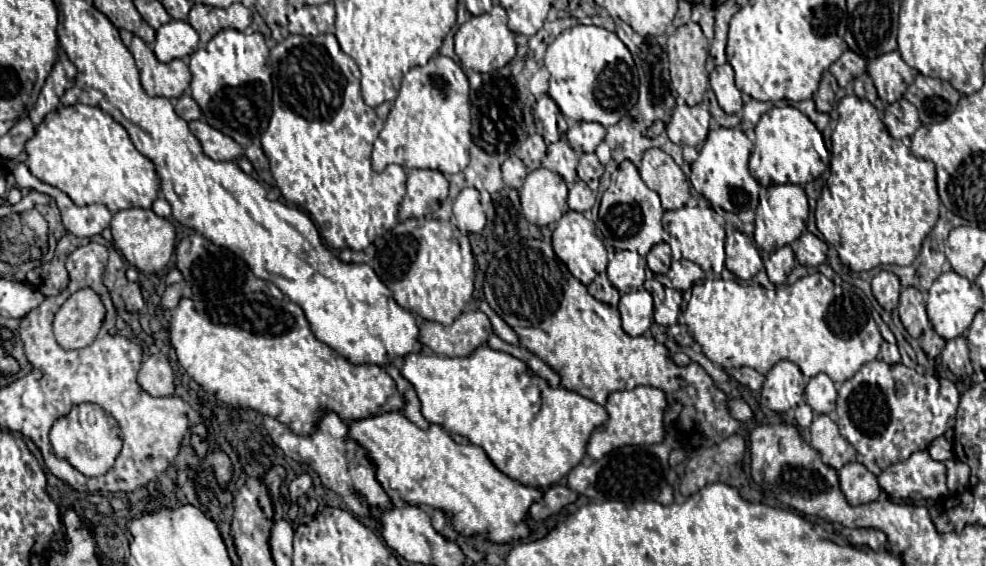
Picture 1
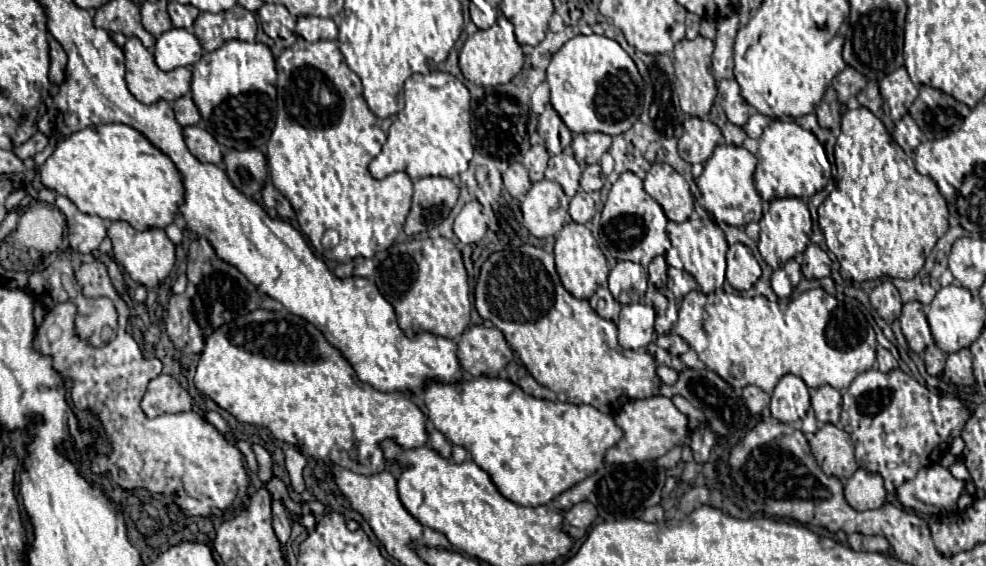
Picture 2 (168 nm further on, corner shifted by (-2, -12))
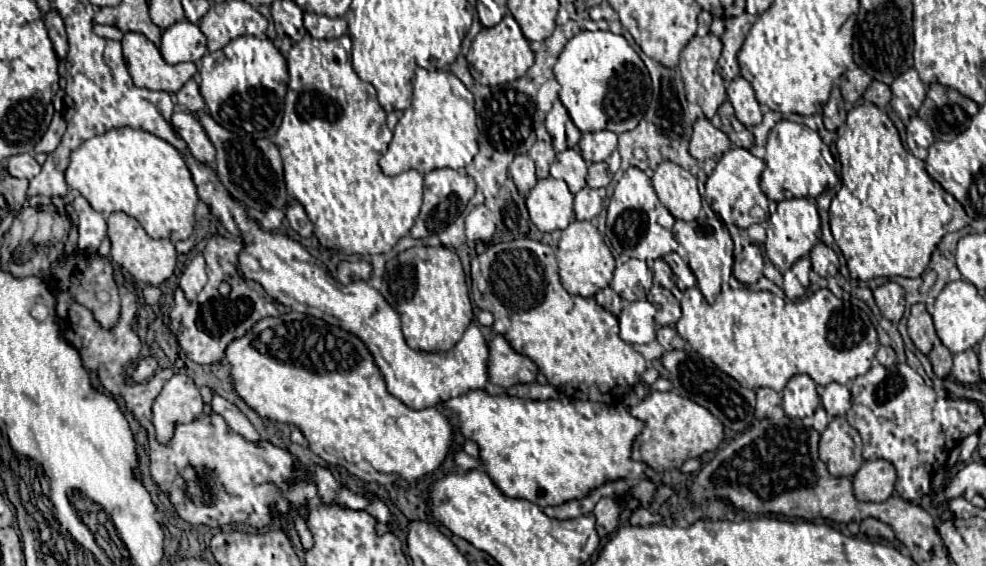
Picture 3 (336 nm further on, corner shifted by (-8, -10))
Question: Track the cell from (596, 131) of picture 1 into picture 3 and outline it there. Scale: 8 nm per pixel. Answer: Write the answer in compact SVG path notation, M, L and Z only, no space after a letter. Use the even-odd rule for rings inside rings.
M610 130L586 132L586 134L582 134L582 138L578 142L582 158L586 160L586 164L604 162L616 150L616 144L618 144L618 138Z

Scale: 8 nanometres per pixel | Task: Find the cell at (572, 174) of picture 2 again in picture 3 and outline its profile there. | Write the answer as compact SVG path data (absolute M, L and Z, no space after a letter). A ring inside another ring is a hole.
M568 148L560 154L556 154L554 164L550 166L550 176L564 180L572 194L582 190L586 186L586 162L582 160L580 152Z

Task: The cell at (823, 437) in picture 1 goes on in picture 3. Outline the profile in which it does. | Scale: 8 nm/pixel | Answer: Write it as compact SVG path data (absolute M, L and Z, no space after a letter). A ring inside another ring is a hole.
M844 416L832 418L820 436L820 460L828 466L832 476L852 478L864 462L862 448L858 431L846 422Z

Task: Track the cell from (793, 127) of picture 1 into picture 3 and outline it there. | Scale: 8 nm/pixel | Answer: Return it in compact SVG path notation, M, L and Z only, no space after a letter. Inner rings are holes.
M780 120L772 128L766 142L764 162L766 166L761 175L760 187L774 202L784 198L816 198L839 182L835 170L836 159L830 147L823 143L818 132L790 120Z

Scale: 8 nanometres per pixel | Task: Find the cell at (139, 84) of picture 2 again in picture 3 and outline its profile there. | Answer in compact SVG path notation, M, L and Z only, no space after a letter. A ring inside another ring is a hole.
M140 32L124 34L122 52L130 76L140 88L178 92L196 74L194 62L168 64L160 50Z

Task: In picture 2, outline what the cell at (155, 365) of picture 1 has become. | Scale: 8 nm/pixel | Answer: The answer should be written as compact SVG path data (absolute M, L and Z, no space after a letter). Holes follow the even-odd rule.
M168 374L156 376L142 398L142 410L148 418L156 418L166 412L186 412L190 408L190 394Z

